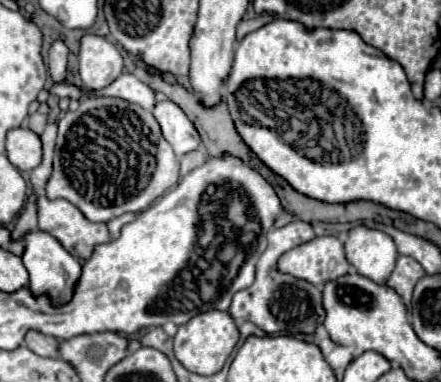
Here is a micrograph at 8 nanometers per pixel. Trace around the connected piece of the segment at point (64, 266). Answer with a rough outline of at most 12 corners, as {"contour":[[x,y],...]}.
{"contour":[[50,233],[22,237],[34,295],[72,297],[80,263]]}

